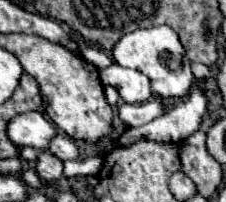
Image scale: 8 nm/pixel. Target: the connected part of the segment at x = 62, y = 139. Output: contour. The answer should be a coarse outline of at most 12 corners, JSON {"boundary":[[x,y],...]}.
{"boundary":[[56,134],[48,152],[60,160],[76,160],[78,148],[66,134]]}

